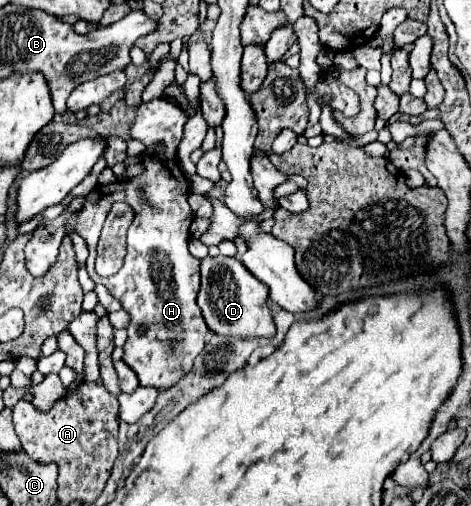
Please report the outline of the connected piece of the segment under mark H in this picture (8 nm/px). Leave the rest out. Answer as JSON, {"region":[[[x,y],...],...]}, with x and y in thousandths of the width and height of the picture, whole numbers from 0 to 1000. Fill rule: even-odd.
{"region":[[[355,196],[299,204],[291,235],[278,251],[278,271],[312,287],[312,298],[299,310],[308,338],[295,350],[270,358],[206,366],[185,385],[159,445],[159,457],[176,464],[189,484],[185,536],[193,551],[202,559],[219,559],[278,623],[261,713],[291,737],[304,765],[329,765],[338,773],[355,773],[406,733],[414,706],[435,686],[435,658],[444,654],[414,599],[423,575],[423,512],[410,508],[397,492],[401,445],[414,425],[397,401],[397,350],[372,318],[393,239],[397,227]],[[333,279],[350,283],[350,298],[325,294]],[[244,397],[274,401],[287,417],[287,433],[270,460],[270,508],[253,540],[240,547],[210,547],[202,540],[202,488]],[[295,646],[308,646],[308,662],[295,658]]]}

